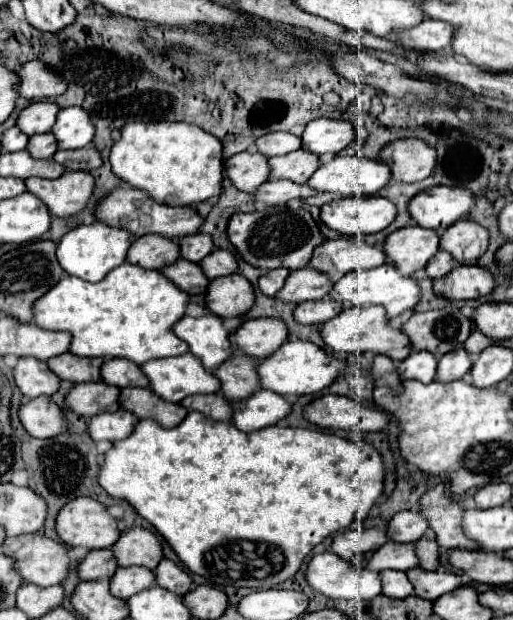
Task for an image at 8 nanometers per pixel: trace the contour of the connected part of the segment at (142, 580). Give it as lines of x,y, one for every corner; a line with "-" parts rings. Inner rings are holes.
121,567
111,577
111,593
119,599
129,599
153,585
155,585
153,571
141,567

